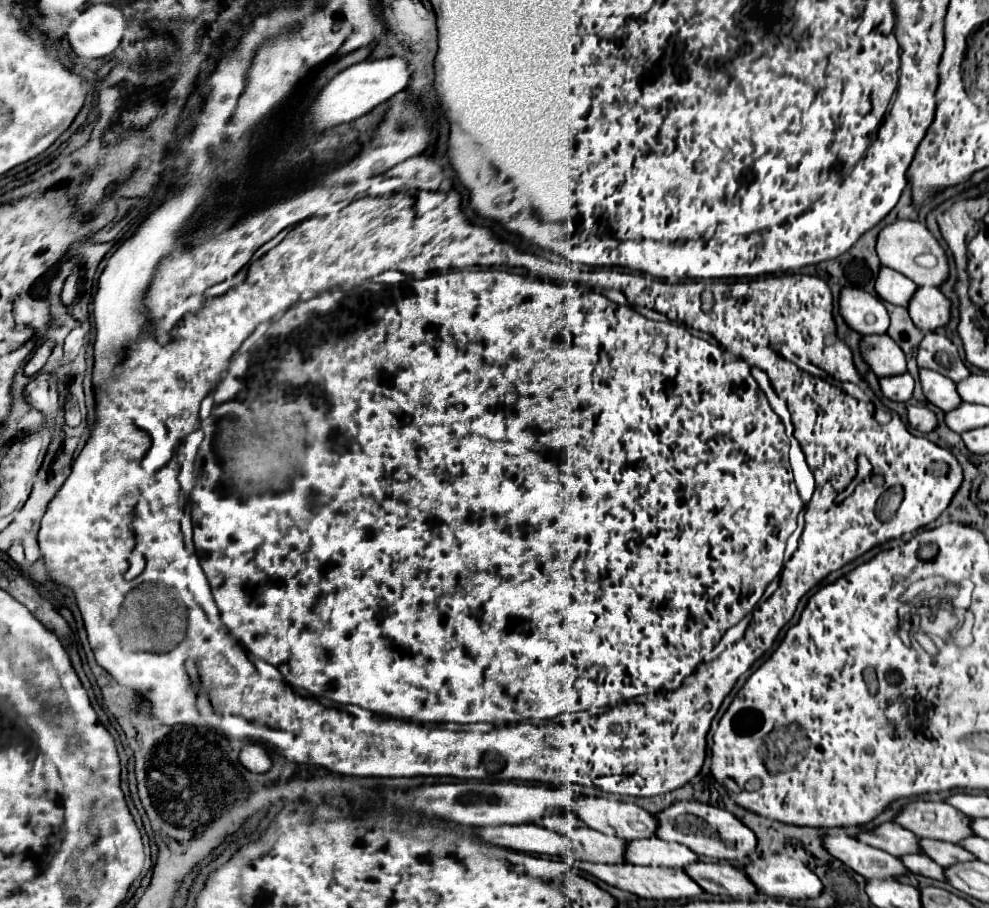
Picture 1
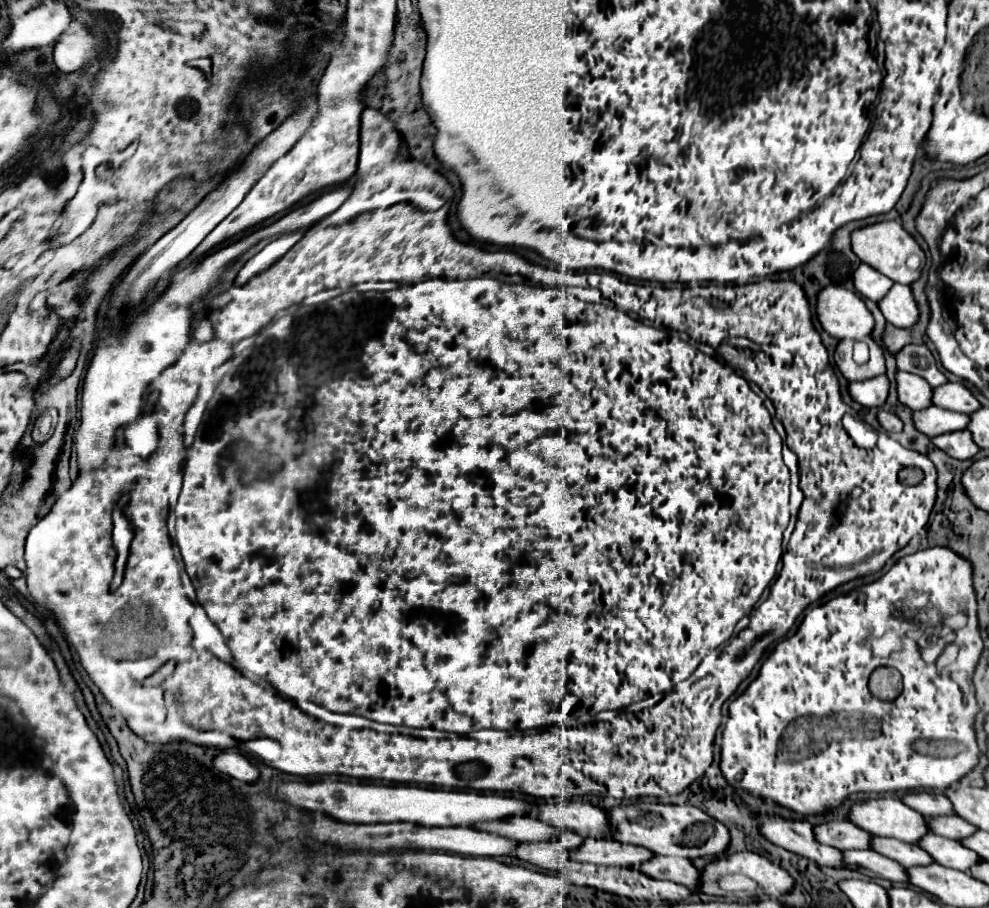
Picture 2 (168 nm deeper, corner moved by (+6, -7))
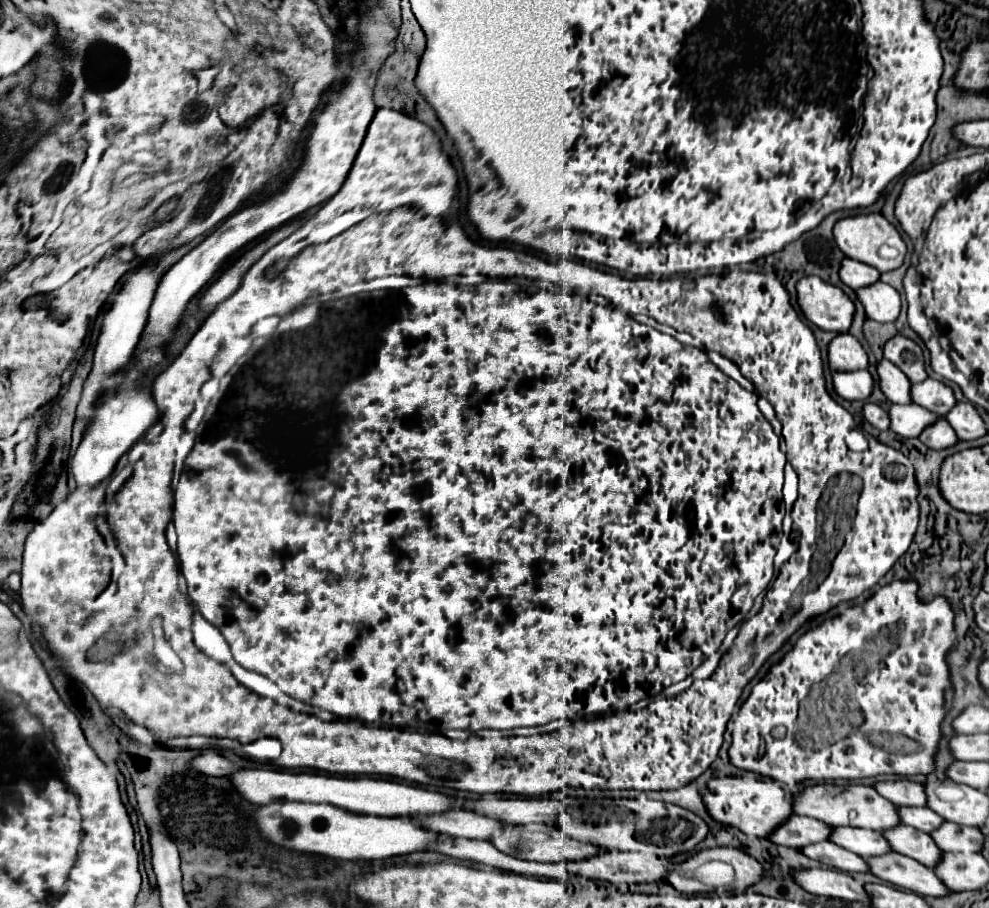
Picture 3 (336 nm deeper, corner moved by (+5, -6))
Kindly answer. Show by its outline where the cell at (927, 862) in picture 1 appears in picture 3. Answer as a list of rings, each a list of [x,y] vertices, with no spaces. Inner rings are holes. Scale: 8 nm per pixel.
[[[821,842],[821,844],[811,844],[811,846],[805,846],[803,852],[829,866],[829,868],[835,868],[835,870],[841,870],[841,872],[869,872],[869,864],[865,858],[861,858],[859,854],[855,852],[849,852],[833,842]]]

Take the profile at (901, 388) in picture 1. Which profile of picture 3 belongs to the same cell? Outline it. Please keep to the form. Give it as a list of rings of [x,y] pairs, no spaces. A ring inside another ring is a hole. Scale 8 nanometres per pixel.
[[[867,370],[833,372],[833,386],[845,400],[867,400],[873,392],[873,376]]]

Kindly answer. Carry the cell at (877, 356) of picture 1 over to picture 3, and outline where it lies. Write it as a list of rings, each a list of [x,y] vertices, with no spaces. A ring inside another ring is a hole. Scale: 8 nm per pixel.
[[[837,334],[829,344],[829,366],[833,372],[867,370],[869,356],[855,336]]]

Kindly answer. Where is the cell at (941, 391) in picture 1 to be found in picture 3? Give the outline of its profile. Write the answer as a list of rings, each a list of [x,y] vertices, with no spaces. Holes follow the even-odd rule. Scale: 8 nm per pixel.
[[[881,360],[879,366],[877,366],[877,372],[879,372],[879,384],[881,384],[881,390],[883,394],[887,396],[889,402],[893,404],[911,404],[913,400],[909,398],[909,378],[905,378],[905,374],[893,366],[889,360]]]

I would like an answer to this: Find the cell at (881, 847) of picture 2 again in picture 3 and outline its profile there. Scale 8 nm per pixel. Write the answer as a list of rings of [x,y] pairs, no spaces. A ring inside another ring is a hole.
[[[839,826],[831,834],[831,842],[835,842],[837,846],[843,846],[845,850],[851,850],[859,856],[865,856],[865,858],[871,858],[873,854],[891,854],[893,852],[893,848],[889,846],[889,842],[885,842],[885,836],[881,832],[865,830],[865,828]]]

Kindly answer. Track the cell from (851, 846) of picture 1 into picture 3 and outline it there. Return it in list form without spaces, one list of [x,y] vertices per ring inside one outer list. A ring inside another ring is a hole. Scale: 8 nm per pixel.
[[[725,776],[715,778],[709,782],[705,790],[705,806],[709,814],[729,826],[739,828],[747,836],[759,836],[769,838],[781,822],[787,822],[793,816],[791,800],[785,796],[783,788],[775,780],[757,780],[757,778],[737,778],[737,776]]]

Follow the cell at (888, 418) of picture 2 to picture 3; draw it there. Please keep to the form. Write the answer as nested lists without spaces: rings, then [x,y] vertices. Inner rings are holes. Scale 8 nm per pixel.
[[[865,404],[863,406],[863,416],[871,426],[875,426],[879,430],[889,430],[889,414],[881,406]]]

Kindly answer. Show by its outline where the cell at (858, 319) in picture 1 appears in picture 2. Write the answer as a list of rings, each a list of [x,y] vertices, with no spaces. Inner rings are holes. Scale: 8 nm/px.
[[[836,285],[818,291],[816,315],[822,329],[836,339],[864,339],[874,329],[874,319],[864,301],[854,291]]]

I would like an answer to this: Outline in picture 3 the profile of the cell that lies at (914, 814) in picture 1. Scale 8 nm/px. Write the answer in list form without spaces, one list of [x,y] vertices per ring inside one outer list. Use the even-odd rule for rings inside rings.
[[[833,784],[811,786],[793,800],[793,812],[799,816],[817,818],[821,822],[827,822],[829,826],[853,826],[853,828],[869,828],[877,832],[891,830],[893,826],[901,824],[897,806],[889,802],[887,798],[883,798],[881,794],[877,794],[873,786],[861,786],[861,784],[849,784],[845,788],[835,788]],[[869,818],[875,818],[875,820],[869,820]]]

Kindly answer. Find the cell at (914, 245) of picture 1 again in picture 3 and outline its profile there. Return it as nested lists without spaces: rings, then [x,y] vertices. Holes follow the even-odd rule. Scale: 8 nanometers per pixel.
[[[867,214],[867,216],[851,216],[851,218],[843,218],[837,222],[837,226],[833,228],[833,234],[835,234],[835,242],[837,246],[841,248],[841,252],[853,260],[859,260],[863,264],[869,264],[869,266],[875,266],[879,272],[891,272],[891,270],[897,270],[905,256],[907,256],[907,246],[901,238],[901,234],[897,232],[897,228],[887,222],[881,214]],[[887,244],[887,246],[895,246],[901,254],[899,258],[895,260],[885,260],[879,256],[879,248]]]

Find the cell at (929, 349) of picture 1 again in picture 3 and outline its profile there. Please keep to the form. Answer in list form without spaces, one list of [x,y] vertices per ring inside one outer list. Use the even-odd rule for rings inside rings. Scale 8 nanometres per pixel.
[[[897,334],[897,336],[893,336],[893,338],[885,344],[883,354],[885,354],[885,358],[891,360],[897,368],[901,368],[913,384],[923,382],[923,380],[929,378],[927,372],[925,372],[923,348],[921,348],[917,342],[909,340],[909,338],[901,336],[901,334]]]

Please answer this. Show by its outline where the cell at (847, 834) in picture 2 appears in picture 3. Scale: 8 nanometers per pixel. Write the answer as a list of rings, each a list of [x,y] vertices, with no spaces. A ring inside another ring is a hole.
[[[793,816],[789,818],[783,826],[779,826],[773,832],[773,838],[769,838],[775,844],[789,846],[789,848],[801,848],[817,842],[829,840],[831,826],[825,822],[817,822],[815,818],[805,818],[805,816]]]

